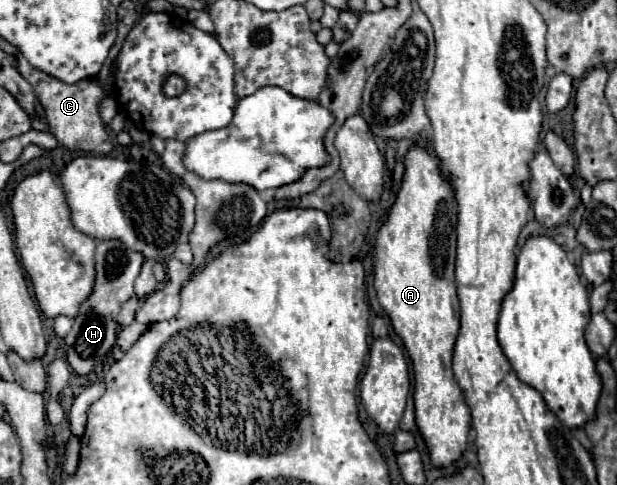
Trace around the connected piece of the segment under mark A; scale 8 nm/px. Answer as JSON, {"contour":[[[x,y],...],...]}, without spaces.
{"contour":[[[417,141],[417,145],[405,155],[405,169],[407,171],[389,209],[389,217],[375,235],[375,291],[379,305],[389,315],[391,325],[411,359],[415,380],[415,423],[425,441],[429,459],[435,467],[447,467],[463,455],[471,429],[469,407],[463,401],[463,393],[455,383],[451,369],[453,347],[459,333],[459,299],[455,291],[457,203],[451,183],[439,171],[439,159],[425,149],[423,141]]]}

